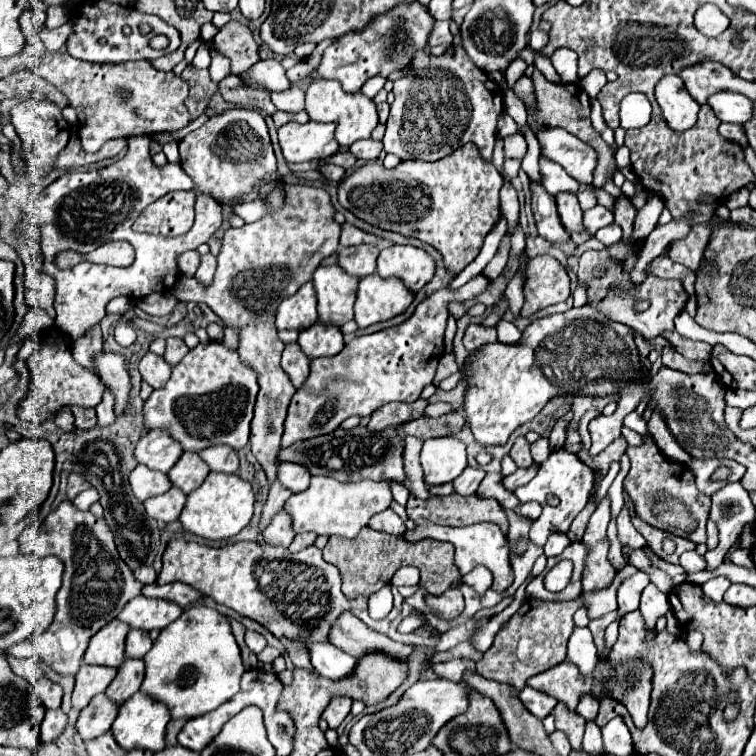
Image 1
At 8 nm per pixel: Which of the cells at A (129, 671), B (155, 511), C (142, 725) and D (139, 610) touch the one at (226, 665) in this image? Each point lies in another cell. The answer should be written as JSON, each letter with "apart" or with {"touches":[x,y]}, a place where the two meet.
{"A":{"touches":[143,674]},"B":"apart","C":{"touches":[158,702]},"D":{"touches":[173,620]}}

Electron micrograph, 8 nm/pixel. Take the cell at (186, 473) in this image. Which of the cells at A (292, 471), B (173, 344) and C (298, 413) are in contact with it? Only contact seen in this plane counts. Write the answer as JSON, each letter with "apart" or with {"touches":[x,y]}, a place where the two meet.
{"A":"apart","B":"apart","C":"apart"}

